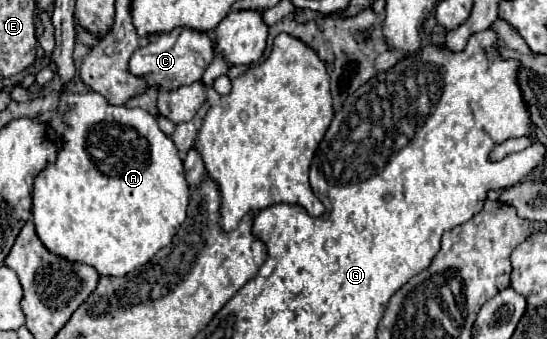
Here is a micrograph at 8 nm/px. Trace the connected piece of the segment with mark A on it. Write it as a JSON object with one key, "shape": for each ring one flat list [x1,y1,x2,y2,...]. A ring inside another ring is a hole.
{"shape":[[62,87,54,113,48,121,46,137,52,143,60,143,60,151,56,163,38,173,32,195,32,217,40,241,50,253,70,263,94,267,100,277,122,277,136,271,172,241,186,219,188,185,172,139,160,131,156,117,144,109,108,105,100,93,92,91,76,95]]}

